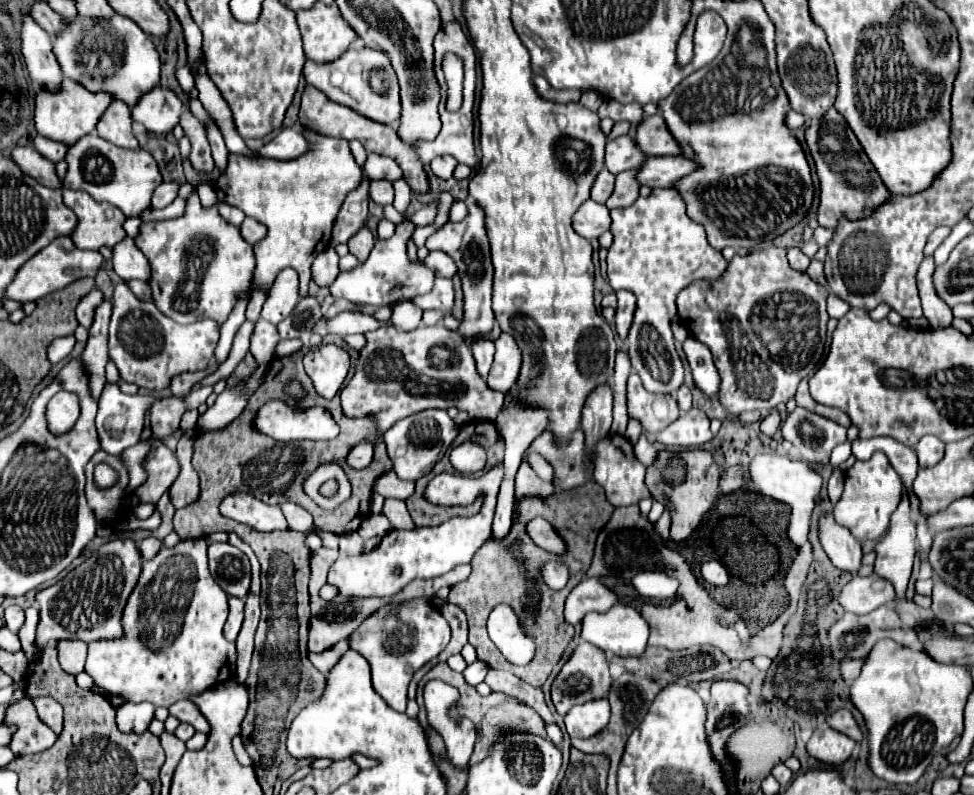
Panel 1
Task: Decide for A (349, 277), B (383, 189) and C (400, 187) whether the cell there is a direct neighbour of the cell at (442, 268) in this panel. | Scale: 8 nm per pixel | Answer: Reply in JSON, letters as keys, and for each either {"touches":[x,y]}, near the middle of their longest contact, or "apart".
{"A":{"touches":[430,270]},"B":"apart","C":"apart"}

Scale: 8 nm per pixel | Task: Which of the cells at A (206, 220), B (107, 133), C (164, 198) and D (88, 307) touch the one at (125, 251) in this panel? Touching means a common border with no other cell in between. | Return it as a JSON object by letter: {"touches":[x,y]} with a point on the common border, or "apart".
{"A":{"touches":[146,258]},"B":"apart","C":"apart","D":"apart"}

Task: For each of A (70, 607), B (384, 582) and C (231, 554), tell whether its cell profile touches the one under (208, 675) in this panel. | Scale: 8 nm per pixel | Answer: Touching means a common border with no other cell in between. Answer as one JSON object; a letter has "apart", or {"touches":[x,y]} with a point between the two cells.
{"A":{"touches":[122,610]},"B":"apart","C":{"touches":[211,574]}}

